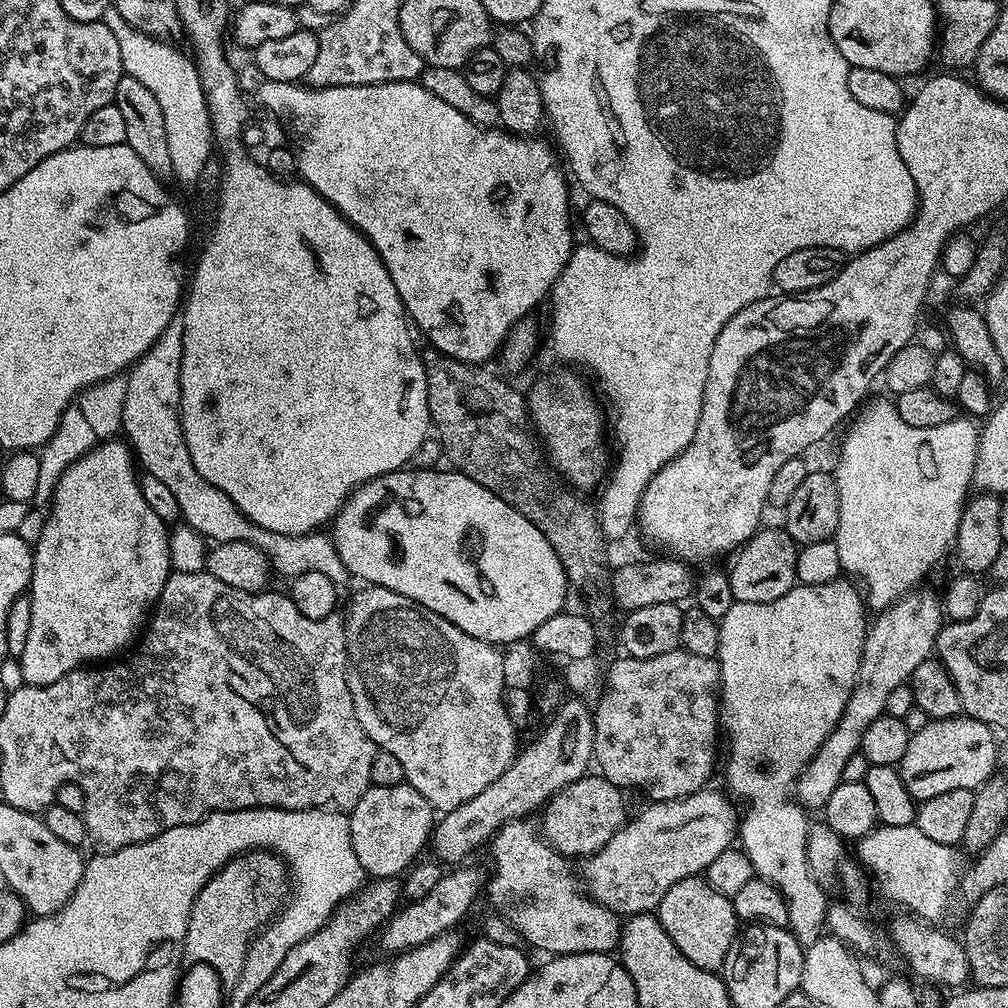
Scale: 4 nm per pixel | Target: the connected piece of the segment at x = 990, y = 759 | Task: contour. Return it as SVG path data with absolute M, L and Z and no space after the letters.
M963 714L945 720L929 720L925 728L911 733L908 737L906 754L900 759L898 771L906 790L910 790L912 799L917 802L929 800L938 794L946 794L946 790L962 790L963 788L975 790L985 784L998 768L995 735L997 736L997 733L989 725L974 719L973 716Z

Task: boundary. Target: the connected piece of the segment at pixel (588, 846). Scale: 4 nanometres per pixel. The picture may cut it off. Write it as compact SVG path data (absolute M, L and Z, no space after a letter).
M589 774L570 782L562 791L556 792L542 809L544 817L538 820L538 828L554 851L569 858L593 856L626 822L624 816L625 793L599 774Z

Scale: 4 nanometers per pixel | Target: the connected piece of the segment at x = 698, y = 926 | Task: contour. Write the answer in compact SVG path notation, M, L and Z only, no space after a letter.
M703 875L674 882L674 886L666 890L666 898L662 898L658 915L666 934L674 938L674 946L678 946L694 966L715 973L723 969L724 959L738 931L736 911L731 899L718 894Z

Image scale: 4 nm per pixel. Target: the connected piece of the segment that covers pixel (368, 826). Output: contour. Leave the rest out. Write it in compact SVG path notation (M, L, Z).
M407 782L398 786L378 786L377 788L369 786L366 794L362 794L362 798L358 798L358 806L352 808L348 816L348 825L350 826L350 838L354 842L354 854L358 854L358 862L364 867L365 873L372 878L396 878L407 872L416 863L418 857L423 853L420 851L426 848L426 845L429 843L434 827L434 809L432 804L426 802L426 798L422 798L422 794L418 794L418 790L414 790Z

